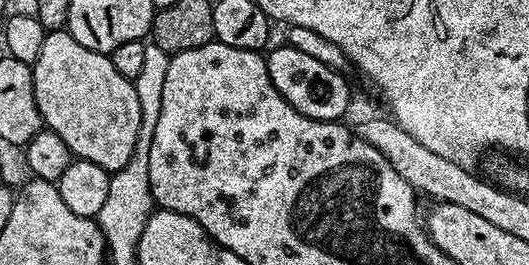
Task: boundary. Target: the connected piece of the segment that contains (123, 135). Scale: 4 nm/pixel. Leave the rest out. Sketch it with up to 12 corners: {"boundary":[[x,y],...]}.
{"boundary":[[67,28],[31,67],[73,158],[130,163],[142,107],[109,54]]}

